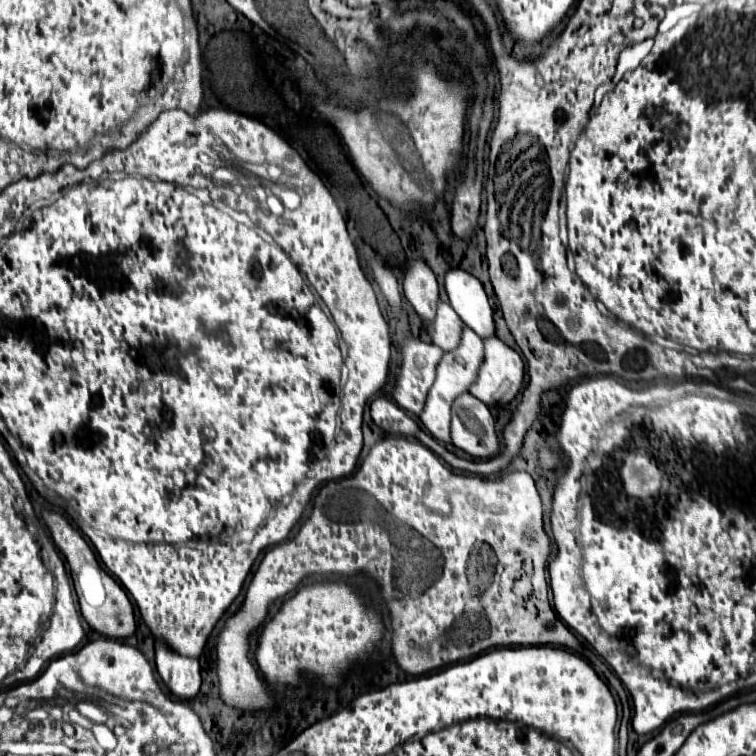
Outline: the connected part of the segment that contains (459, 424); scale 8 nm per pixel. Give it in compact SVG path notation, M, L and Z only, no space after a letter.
M470 392L460 394L452 404L452 444L474 458L490 458L498 452L498 436L488 406Z

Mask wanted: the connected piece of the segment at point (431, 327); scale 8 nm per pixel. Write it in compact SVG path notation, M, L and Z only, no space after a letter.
M440 300L436 318L426 322L426 332L436 346L440 346L442 350L452 350L460 342L462 320L456 316L456 312L450 304Z

